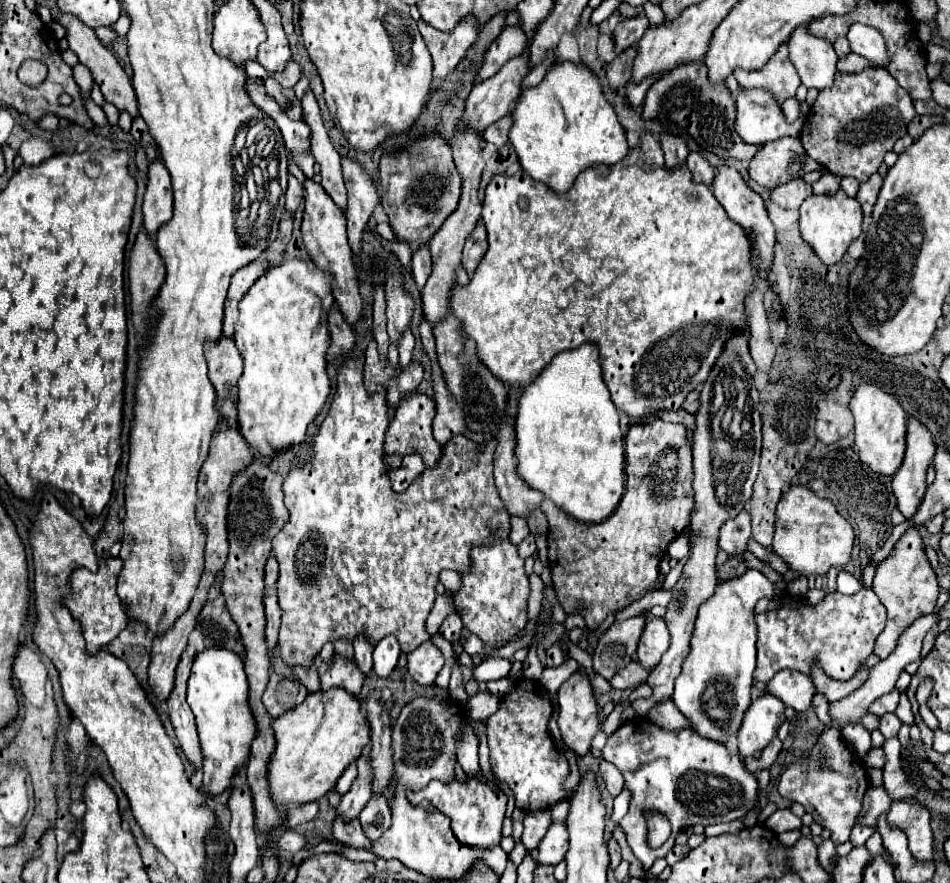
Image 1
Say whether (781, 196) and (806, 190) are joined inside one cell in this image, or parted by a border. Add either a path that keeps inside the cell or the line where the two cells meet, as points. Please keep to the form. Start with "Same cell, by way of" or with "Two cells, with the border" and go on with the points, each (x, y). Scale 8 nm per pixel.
Same cell, by way of (793, 194)

